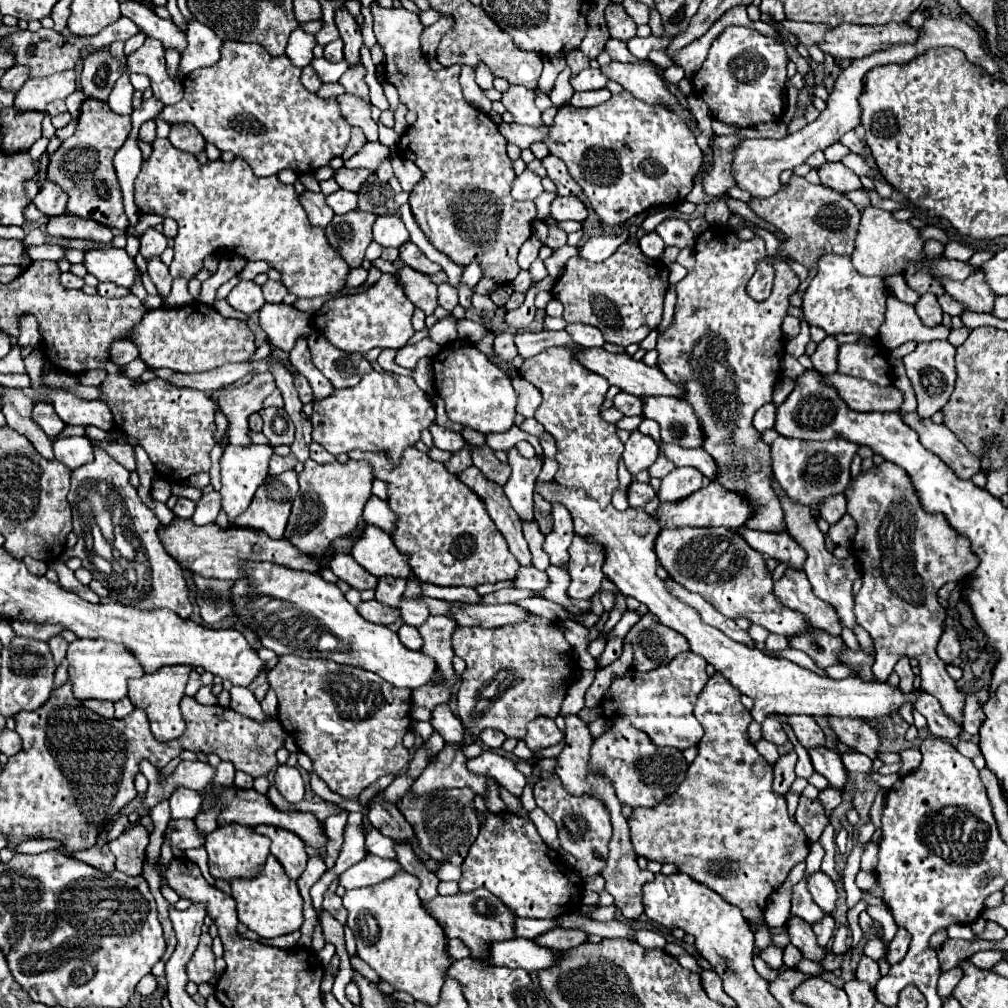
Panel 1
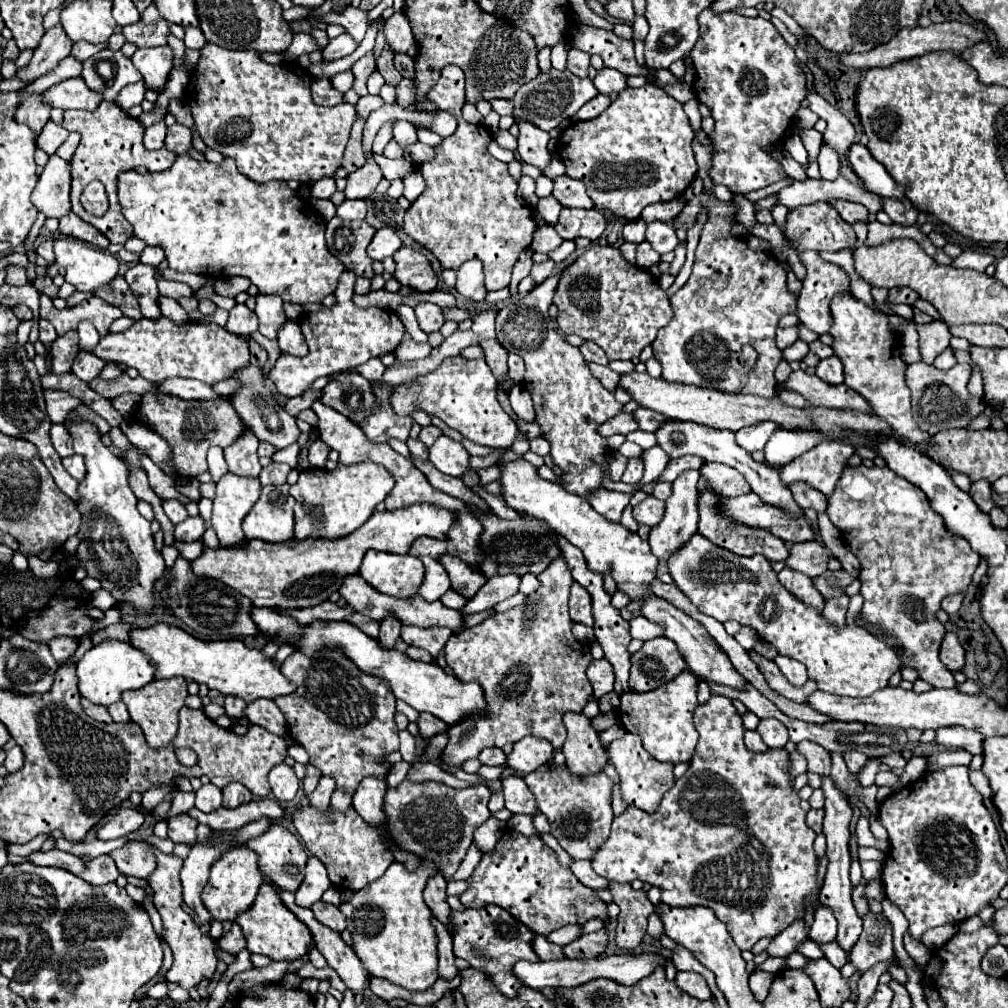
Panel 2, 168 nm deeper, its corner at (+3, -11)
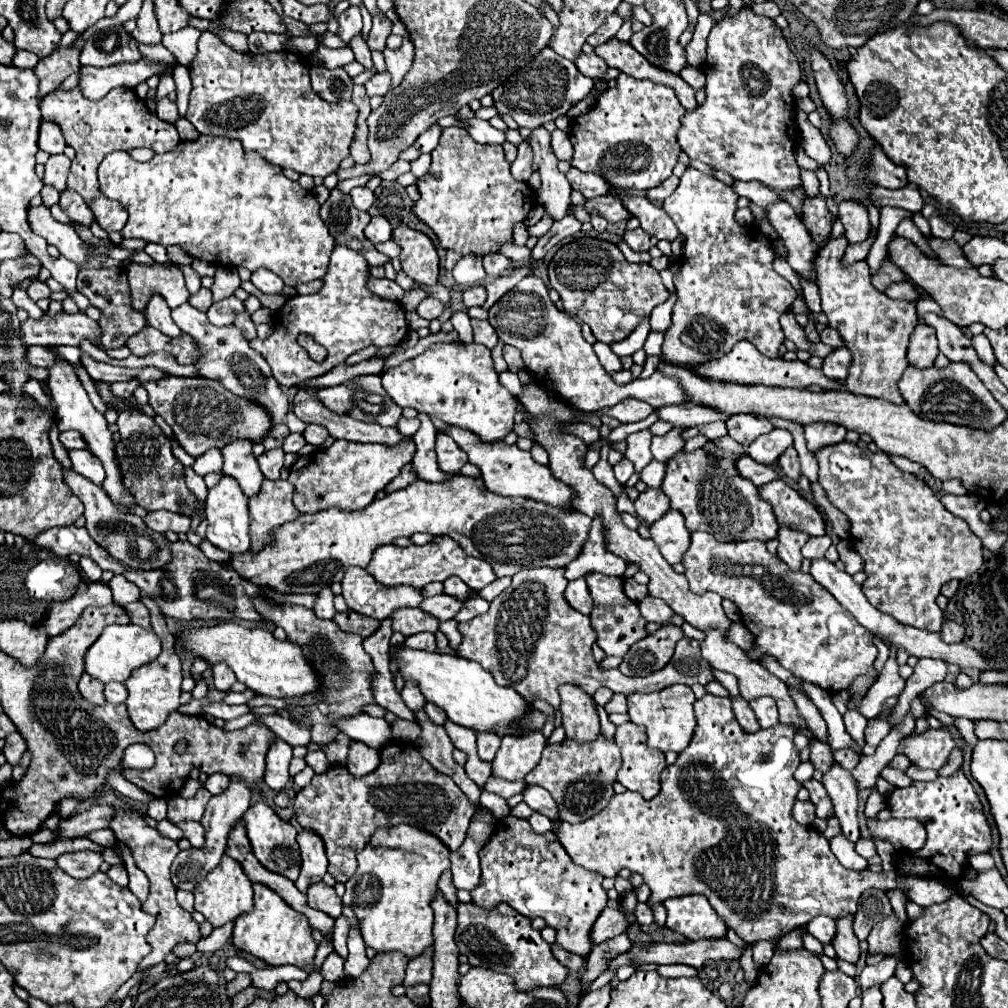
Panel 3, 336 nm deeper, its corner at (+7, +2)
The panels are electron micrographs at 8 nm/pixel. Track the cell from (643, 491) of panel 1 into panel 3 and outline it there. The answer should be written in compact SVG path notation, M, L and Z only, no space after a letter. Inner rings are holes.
M647 488L635 500L635 510L645 522L653 524L661 516L665 516L665 512L669 512L669 498L665 496L665 492L661 492L661 488Z

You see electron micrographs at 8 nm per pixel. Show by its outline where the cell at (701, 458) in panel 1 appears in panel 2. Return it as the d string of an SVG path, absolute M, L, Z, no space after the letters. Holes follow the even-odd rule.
M703 463L699 473L707 479L707 485L719 493L719 495L729 495L729 497L737 497L737 495L745 495L751 491L749 483L745 481L745 477L741 477L741 473L729 465L713 465L713 463Z

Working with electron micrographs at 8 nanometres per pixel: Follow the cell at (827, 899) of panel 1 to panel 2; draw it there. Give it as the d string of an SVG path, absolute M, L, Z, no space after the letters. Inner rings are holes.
M817 905L815 909L815 923L813 929L809 931L809 939L817 941L817 943L829 943L833 941L837 935L837 919L833 917L833 913L829 913L829 909L825 909L825 905Z

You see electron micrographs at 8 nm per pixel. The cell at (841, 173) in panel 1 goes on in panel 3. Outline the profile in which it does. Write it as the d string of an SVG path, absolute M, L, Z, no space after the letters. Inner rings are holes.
M841 202L839 220L845 226L845 238L849 240L849 244L867 240L871 226L869 226L869 216L865 206L861 206L859 202Z

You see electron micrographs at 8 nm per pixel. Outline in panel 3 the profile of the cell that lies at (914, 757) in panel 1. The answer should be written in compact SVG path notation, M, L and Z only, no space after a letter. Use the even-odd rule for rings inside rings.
M873 720L865 728L865 742L871 746L879 746L879 742L889 734L889 730L891 730L891 726L887 722Z

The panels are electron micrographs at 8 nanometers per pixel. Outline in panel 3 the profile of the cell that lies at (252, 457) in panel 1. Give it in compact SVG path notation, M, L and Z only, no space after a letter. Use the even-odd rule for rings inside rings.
M223 476L223 480L215 488L209 490L209 496L205 500L205 504L207 504L205 512L207 512L207 522L209 522L205 538L213 546L217 546L229 554L241 554L241 552L249 550L251 540L249 540L249 506L247 506L247 502L249 500L243 496L239 484L229 476Z

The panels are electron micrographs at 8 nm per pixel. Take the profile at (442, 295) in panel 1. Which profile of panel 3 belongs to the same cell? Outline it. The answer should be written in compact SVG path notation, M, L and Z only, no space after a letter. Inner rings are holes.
M473 286L473 288L467 288L463 292L463 302L467 308L471 306L483 306L487 300L487 290L485 286Z

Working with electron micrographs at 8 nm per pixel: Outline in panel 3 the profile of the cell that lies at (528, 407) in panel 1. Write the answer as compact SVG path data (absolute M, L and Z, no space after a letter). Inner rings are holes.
M509 370L501 372L501 374L499 374L499 380L501 380L501 384L503 384L505 388L509 388L513 394L517 394L517 392L523 388L523 382L517 378L517 374L513 374L513 372L509 372Z

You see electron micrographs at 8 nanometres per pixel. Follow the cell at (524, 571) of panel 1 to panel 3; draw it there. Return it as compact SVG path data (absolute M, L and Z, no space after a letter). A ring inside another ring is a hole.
M439 594L439 596L433 596L433 598L425 598L419 608L427 614L431 614L433 618L437 618L439 622L445 622L445 620L451 620L459 608L461 608L461 600L453 598L453 596L447 596L447 594Z

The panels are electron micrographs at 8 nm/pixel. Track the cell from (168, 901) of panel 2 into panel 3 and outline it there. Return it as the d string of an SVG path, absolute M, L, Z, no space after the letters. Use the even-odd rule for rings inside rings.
M107 790L107 792L101 792L95 796L95 802L97 804L109 804L115 808L115 816L113 820L109 822L109 830L113 832L115 840L123 842L131 854L133 854L133 860L135 860L135 866L147 874L149 878L149 898L141 904L141 908L147 912L147 914L153 914L157 918L155 926L151 928L149 932L149 946L151 946L151 952L149 956L145 956L145 960L141 960L141 966L137 966L137 972L139 970L145 970L153 964L159 964L165 960L165 956L173 950L175 944L179 942L197 942L201 936L199 936L199 924L191 918L191 914L187 910L183 910L177 900L175 900L175 886L171 882L171 864L175 860L175 856L179 854L179 846L175 840L171 838L165 838L161 836L155 828L147 826L145 822L145 816L139 814L137 810L133 810L127 802L123 802L113 790Z

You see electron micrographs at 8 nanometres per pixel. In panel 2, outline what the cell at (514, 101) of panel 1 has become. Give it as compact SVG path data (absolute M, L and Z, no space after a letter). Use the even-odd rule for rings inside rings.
M517 121L519 125L519 155L523 161L539 167L541 171L549 163L551 155L547 151L549 133L543 129L537 129L531 121Z

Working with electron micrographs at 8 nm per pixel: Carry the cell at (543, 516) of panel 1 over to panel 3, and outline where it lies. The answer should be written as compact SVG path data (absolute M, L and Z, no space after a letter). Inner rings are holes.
M589 574L587 578L589 591L593 596L593 612L590 614L591 626L593 630L599 634L597 644L599 648L607 654L607 656L619 656L623 658L625 652L639 640L643 640L647 636L645 632L645 618L639 612L637 602L629 600L623 592L623 578L613 578L613 576L601 576L601 574Z

